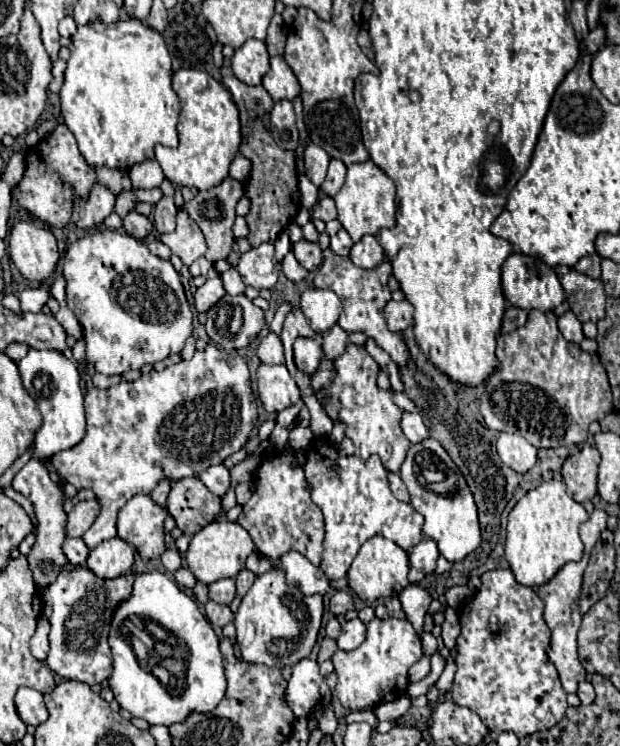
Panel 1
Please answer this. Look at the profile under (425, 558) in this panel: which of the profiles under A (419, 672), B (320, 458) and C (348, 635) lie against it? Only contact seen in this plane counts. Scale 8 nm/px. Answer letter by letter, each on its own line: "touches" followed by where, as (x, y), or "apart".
A: apart
B: touches (415, 545)
C: apart

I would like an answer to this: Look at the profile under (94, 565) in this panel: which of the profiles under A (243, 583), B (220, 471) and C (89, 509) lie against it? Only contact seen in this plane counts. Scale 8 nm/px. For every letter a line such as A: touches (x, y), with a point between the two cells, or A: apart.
A: apart
B: apart
C: apart

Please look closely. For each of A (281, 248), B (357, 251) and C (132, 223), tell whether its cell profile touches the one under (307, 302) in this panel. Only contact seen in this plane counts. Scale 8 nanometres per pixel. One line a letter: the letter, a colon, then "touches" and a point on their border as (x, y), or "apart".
A: apart
B: apart
C: apart

